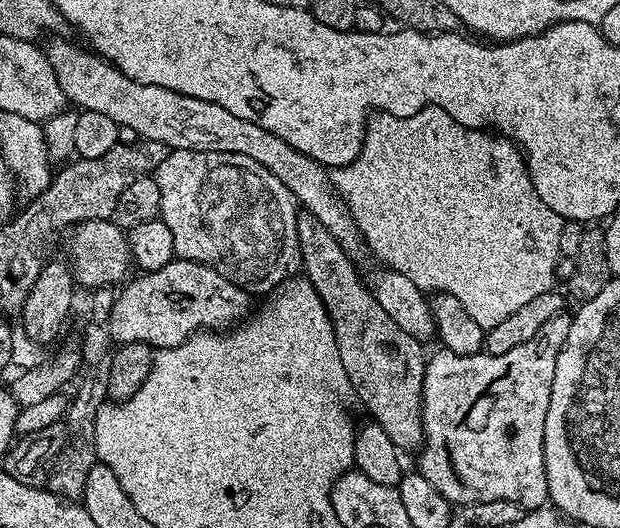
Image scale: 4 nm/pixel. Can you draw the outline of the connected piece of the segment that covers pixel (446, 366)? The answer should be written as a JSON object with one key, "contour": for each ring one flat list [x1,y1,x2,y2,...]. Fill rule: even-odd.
{"contour":[[566,312,552,316,530,340,516,344,512,352,429,355,422,381,423,440,416,454,416,470,451,504,464,507,484,500,512,500,523,511,547,505,550,494,544,464,544,420,548,416,558,352,568,336,570,319]]}

